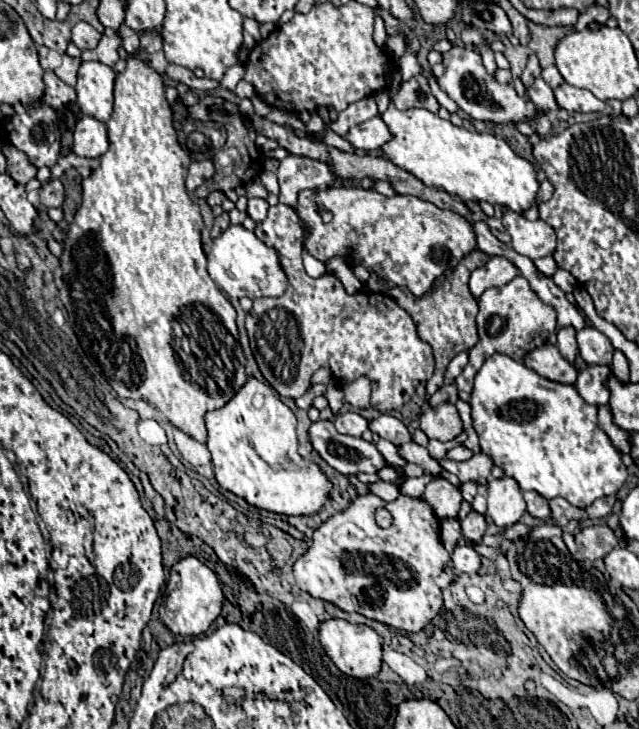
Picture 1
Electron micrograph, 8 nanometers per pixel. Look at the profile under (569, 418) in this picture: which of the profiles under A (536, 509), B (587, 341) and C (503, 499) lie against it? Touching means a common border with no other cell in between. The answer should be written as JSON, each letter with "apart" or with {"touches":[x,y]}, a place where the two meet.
{"A":{"touches":[536,492]},"B":"apart","C":{"touches":[514,480]}}

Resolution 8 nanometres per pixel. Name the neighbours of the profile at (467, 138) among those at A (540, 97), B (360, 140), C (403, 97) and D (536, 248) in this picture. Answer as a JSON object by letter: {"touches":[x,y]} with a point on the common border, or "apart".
{"A":"apart","B":{"touches":[388,130]},"C":{"touches":[413,108]},"D":{"touches":[513,211]}}

